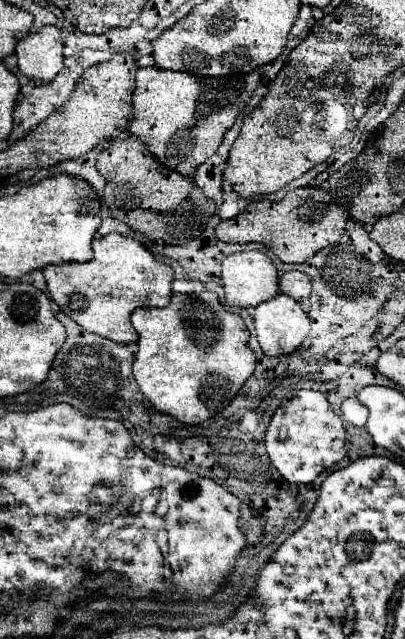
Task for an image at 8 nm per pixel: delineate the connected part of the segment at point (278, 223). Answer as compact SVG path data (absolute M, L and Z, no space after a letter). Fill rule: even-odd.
M305 186L291 190L281 202L251 202L237 218L223 220L215 236L223 242L261 242L271 248L279 260L295 264L307 262L321 248L335 244L345 234L347 220L347 208L337 204L325 190Z

